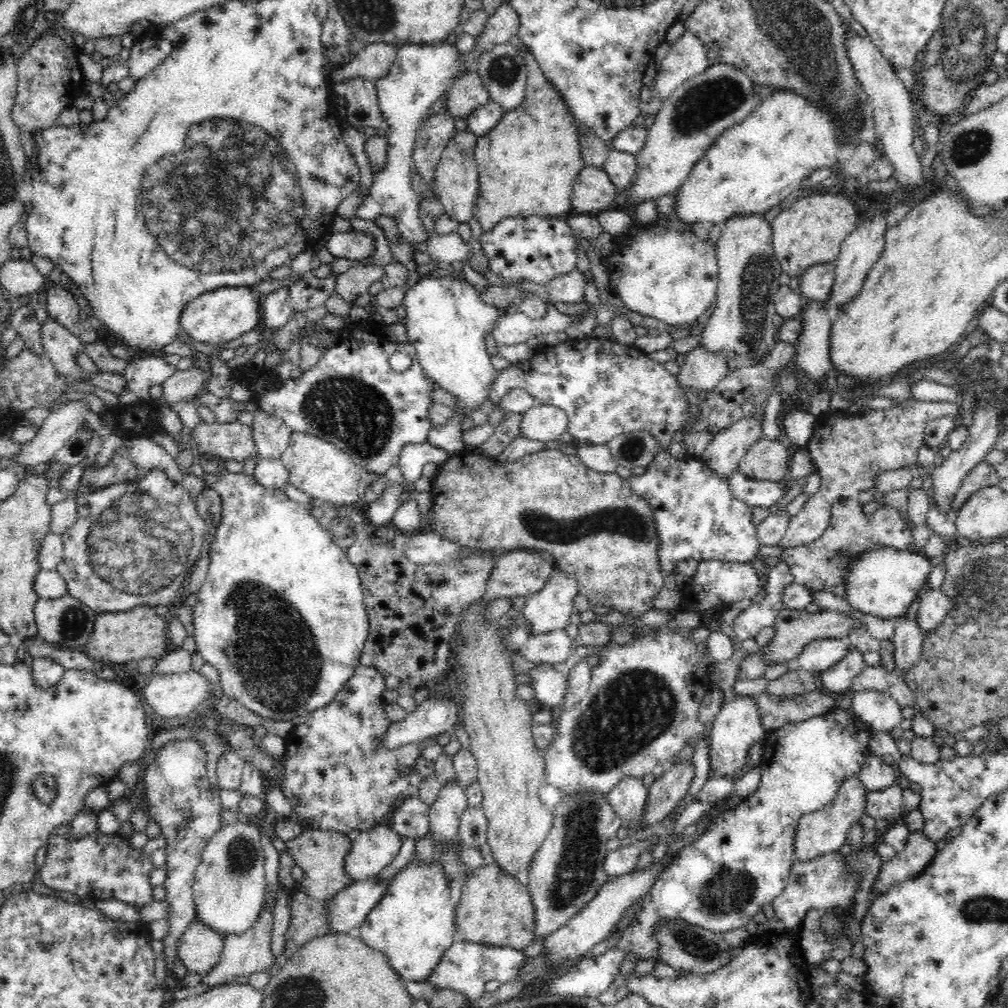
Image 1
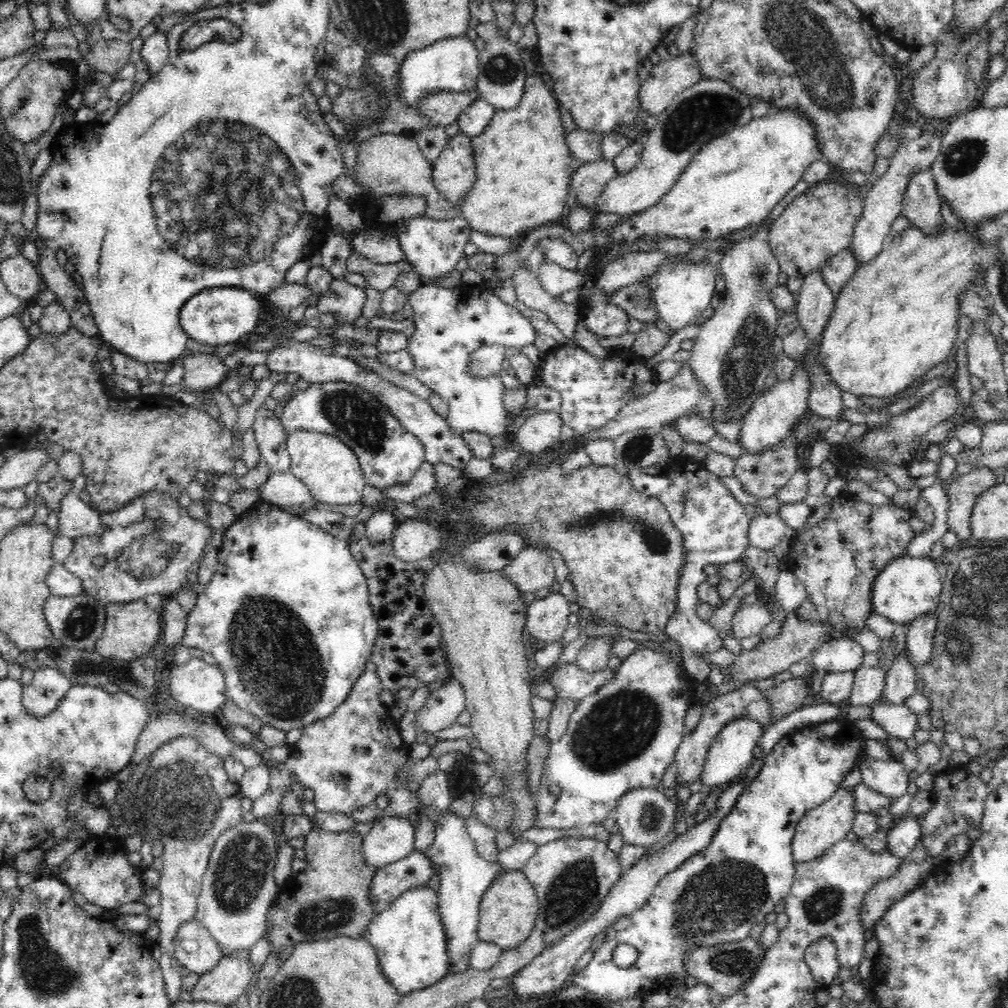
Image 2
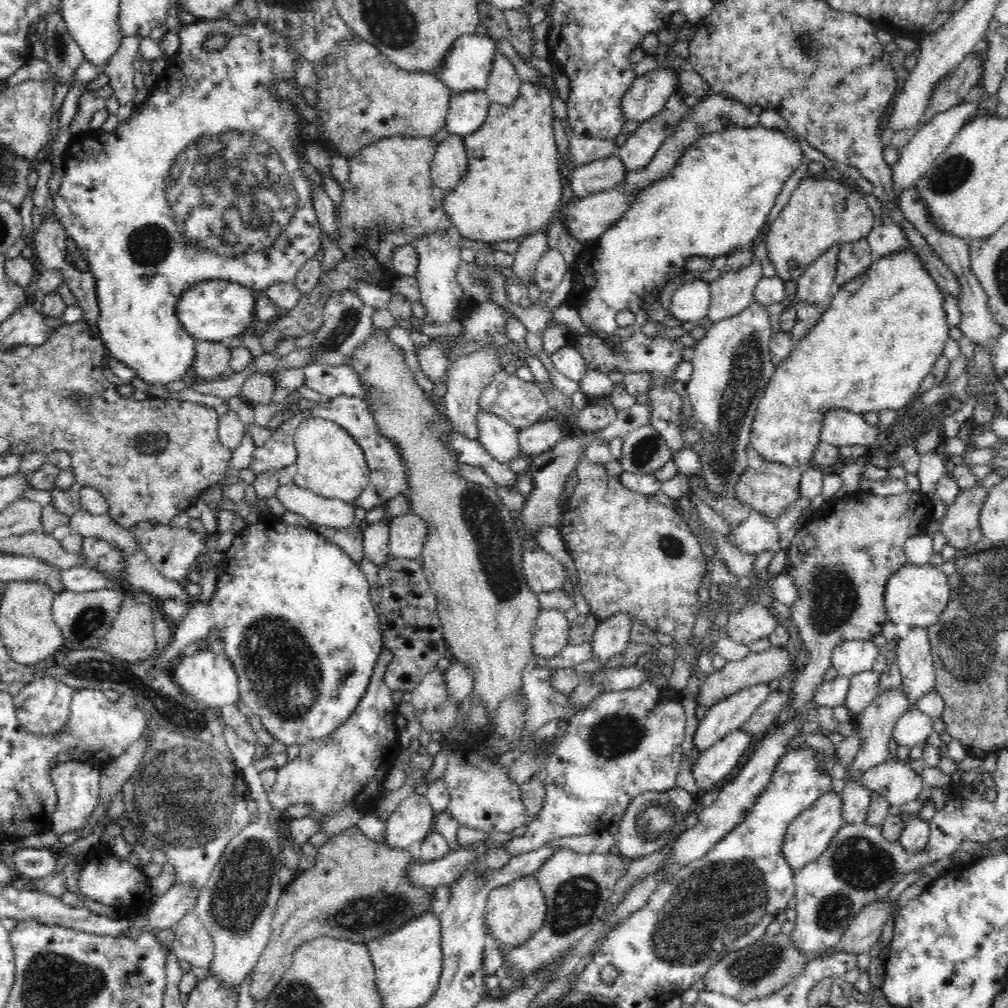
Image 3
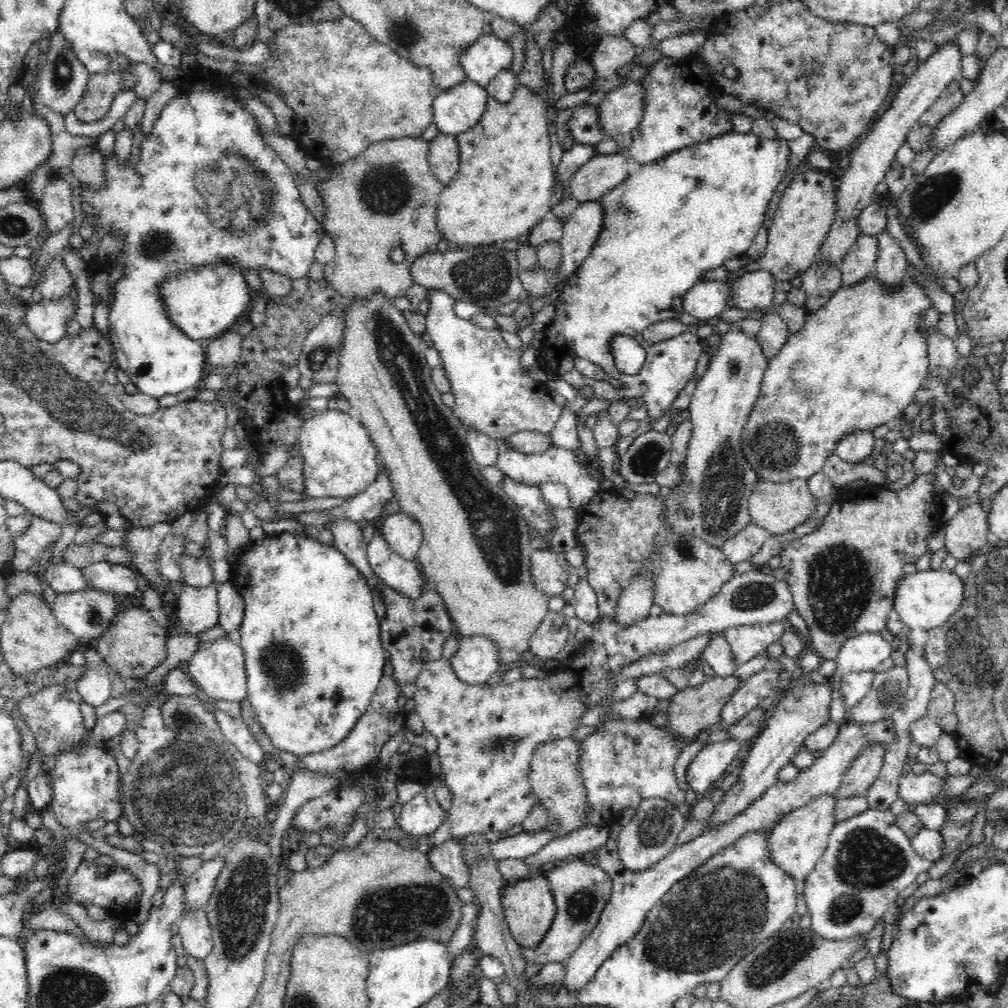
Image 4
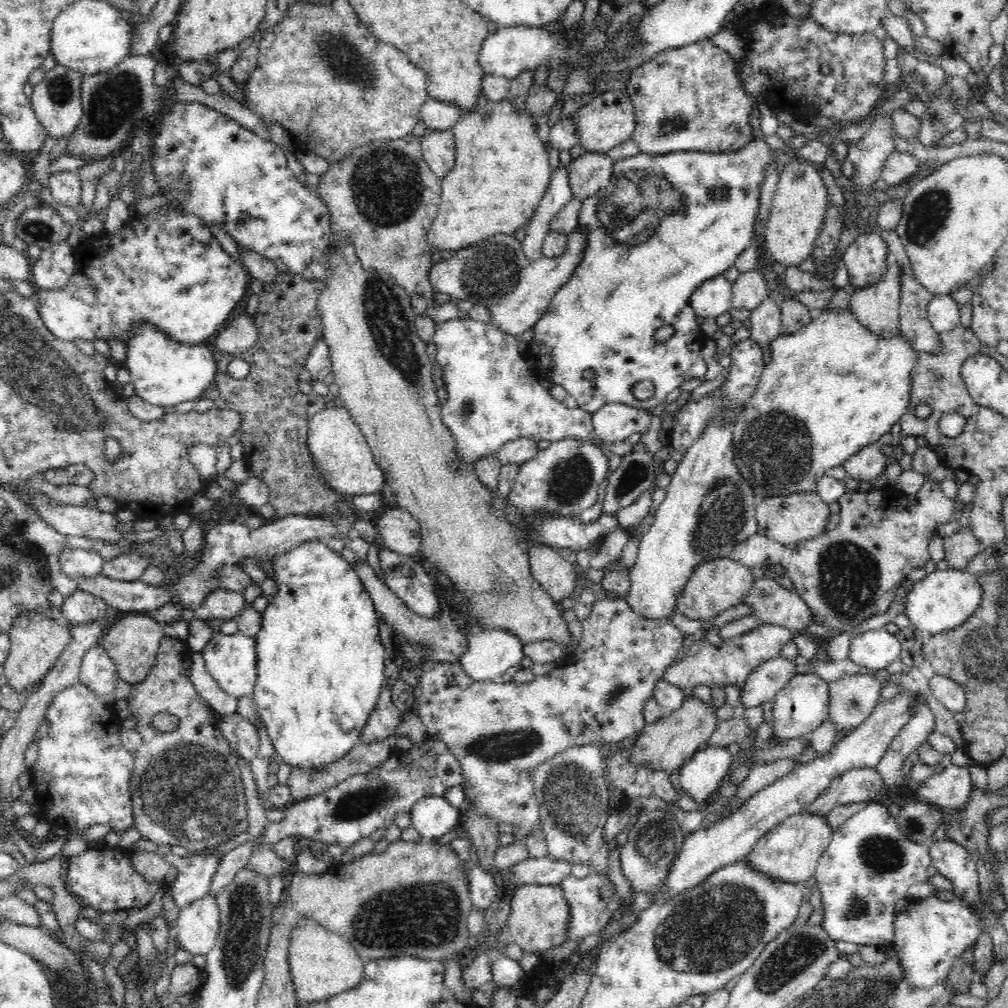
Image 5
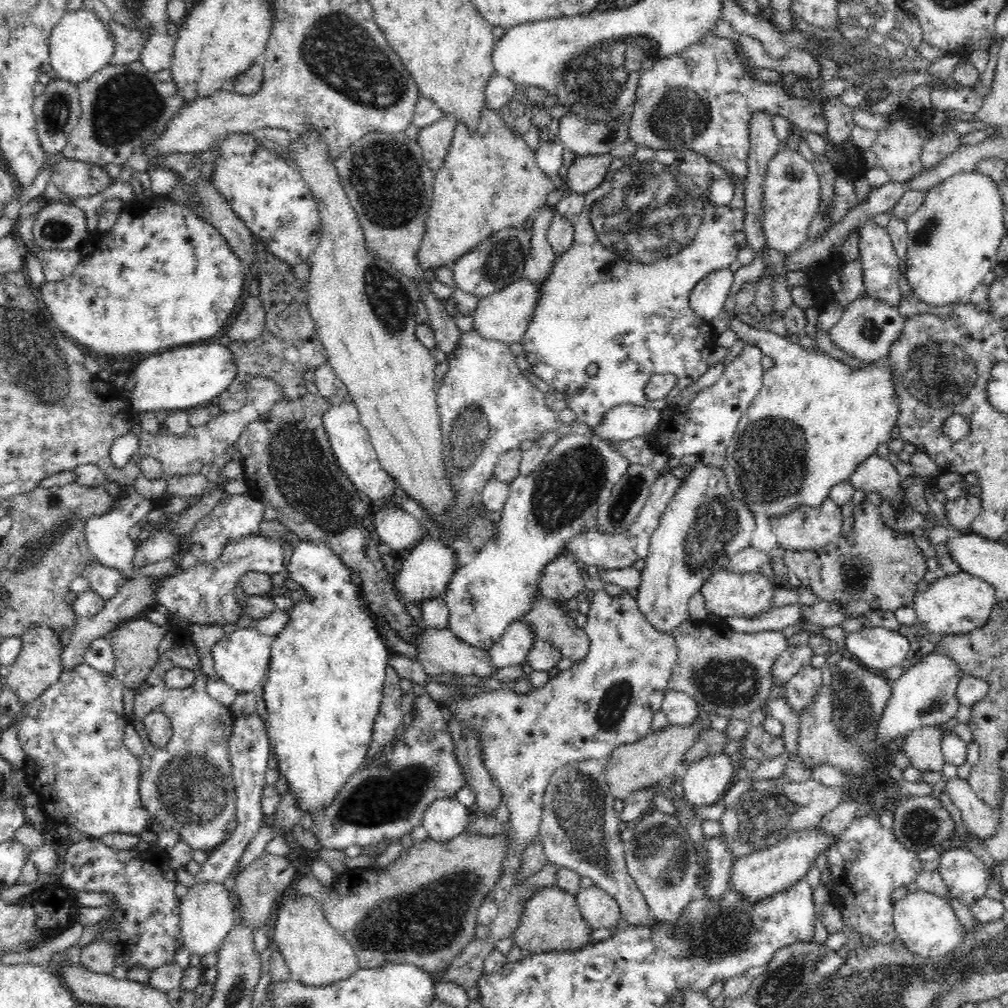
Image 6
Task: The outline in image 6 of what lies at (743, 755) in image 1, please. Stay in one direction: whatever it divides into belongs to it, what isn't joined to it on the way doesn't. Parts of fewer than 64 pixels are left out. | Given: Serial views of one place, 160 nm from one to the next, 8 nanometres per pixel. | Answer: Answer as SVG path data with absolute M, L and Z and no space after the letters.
M726 753L711 754L681 769L685 801L692 807L720 803L734 775L732 758Z

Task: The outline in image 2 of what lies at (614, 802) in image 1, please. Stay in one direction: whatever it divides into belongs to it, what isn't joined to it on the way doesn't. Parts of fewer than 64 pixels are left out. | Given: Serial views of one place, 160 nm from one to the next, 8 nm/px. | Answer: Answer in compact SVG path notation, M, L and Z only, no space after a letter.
M653 788L632 789L625 792L616 804L616 822L624 842L649 849L654 843L661 841L668 832L674 830L677 808L672 799L666 798L662 791Z

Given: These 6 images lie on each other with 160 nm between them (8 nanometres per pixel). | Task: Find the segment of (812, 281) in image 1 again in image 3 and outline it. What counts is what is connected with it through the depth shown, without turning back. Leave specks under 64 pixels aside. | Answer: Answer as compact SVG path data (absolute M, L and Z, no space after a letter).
M865 239L842 245L840 254L838 254L838 268L833 285L834 289L839 289L849 280L866 273L874 262L871 260L871 256L870 245Z

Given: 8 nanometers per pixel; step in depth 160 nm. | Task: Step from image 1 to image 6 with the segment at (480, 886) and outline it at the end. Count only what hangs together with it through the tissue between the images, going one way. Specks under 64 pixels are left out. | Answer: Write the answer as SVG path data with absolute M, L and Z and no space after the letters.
M556 886L544 887L531 894L531 897L525 903L524 912L512 936L515 943L524 953L544 953L549 951L570 952L591 945L590 934L592 934L594 928L581 915L576 897L568 891Z

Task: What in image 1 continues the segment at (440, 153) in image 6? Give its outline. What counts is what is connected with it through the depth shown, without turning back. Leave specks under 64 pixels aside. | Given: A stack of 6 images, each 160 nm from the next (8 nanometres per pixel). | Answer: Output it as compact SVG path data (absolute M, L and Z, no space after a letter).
M457 131L446 145L436 166L434 190L445 213L460 223L469 223L475 218L477 197L479 196L479 169L475 159L477 136L472 131Z

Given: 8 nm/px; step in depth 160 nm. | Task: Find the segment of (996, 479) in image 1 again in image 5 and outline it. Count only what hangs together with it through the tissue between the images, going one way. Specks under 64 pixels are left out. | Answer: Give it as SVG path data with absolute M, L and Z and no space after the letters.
M970 524L964 526L961 530L957 530L952 536L943 538L943 546L945 547L945 560L947 560L950 568L952 569L966 569L972 557L984 549L983 546L978 542L979 538L972 534L970 530Z

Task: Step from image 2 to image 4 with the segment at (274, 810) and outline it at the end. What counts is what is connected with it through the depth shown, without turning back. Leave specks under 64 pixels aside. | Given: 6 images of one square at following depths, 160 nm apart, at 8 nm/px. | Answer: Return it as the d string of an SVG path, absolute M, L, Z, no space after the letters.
M387 660L384 664L382 680L380 680L378 690L372 698L372 704L368 706L367 712L364 712L364 715L358 719L358 723L355 728L352 728L349 736L346 736L345 740L342 740L340 744L336 744L336 747L330 748L330 750L302 755L299 757L301 764L317 775L332 774L332 772L344 770L346 766L352 771L368 767L366 772L375 773L377 767L375 767L375 764L374 766L371 766L371 764L378 759L384 744L396 733L403 730L406 724L408 712L397 706L399 696L401 696L401 688L394 681L393 666L390 660Z

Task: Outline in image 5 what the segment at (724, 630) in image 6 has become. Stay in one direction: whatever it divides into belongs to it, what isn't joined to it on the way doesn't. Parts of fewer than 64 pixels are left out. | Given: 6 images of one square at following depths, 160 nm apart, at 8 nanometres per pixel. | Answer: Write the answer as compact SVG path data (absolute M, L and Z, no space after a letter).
M764 623L744 634L724 640L719 647L710 645L705 639L695 641L682 660L669 666L665 672L665 680L682 690L696 688L700 684L709 688L714 684L725 690L728 686L733 686L740 690L744 688L748 676L771 658L780 656L780 649L792 638L789 628Z

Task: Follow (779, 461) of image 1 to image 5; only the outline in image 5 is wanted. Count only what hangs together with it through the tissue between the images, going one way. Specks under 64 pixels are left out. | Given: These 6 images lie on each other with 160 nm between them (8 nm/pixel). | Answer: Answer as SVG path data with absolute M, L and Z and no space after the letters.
M814 489L760 498L755 505L755 513L760 534L783 545L793 545L806 539L813 539L826 531L824 526L830 516L830 509L828 503L820 498L817 489Z

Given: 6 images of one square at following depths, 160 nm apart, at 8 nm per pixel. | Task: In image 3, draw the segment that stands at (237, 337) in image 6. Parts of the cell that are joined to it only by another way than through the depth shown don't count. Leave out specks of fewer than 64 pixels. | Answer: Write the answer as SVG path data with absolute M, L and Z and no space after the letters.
M196 341L196 356L191 366L191 374L198 378L218 378L230 366L230 352L228 341L210 342Z

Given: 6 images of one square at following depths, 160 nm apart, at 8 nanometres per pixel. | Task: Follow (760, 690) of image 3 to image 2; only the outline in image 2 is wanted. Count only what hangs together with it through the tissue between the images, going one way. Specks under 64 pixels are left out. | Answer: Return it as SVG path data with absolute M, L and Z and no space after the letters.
M744 684L733 692L714 698L704 706L703 715L699 720L700 724L693 732L686 734L678 748L678 752L675 754L673 765L676 766L676 782L678 784L681 782L688 785L693 780L698 781L700 779L709 749L714 744L716 736L722 732L726 724L730 724L730 721L736 720L736 718L748 718L758 721L762 727L766 728L775 722L769 701L758 688L751 684Z

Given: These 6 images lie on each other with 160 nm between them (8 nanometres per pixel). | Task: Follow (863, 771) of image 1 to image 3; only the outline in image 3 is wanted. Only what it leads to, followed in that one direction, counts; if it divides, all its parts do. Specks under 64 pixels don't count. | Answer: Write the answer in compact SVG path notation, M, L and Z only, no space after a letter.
M890 758L878 766L868 768L855 780L897 807L916 800L925 787L922 777L910 767L909 761Z

